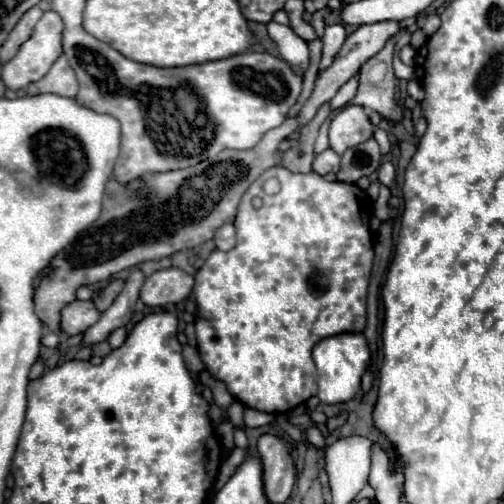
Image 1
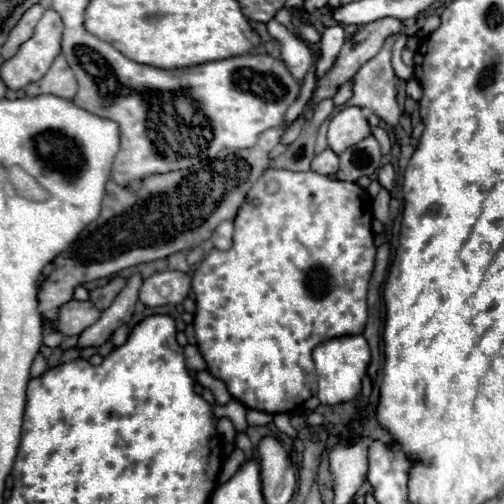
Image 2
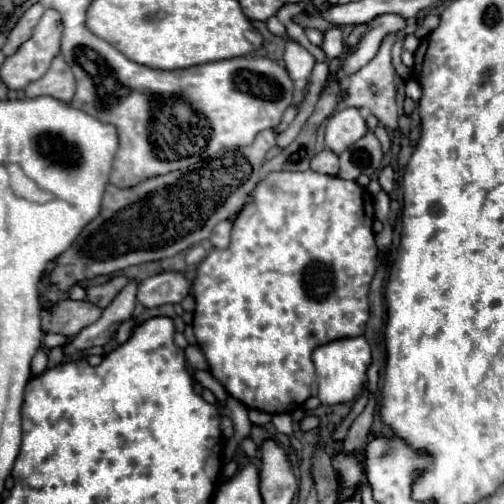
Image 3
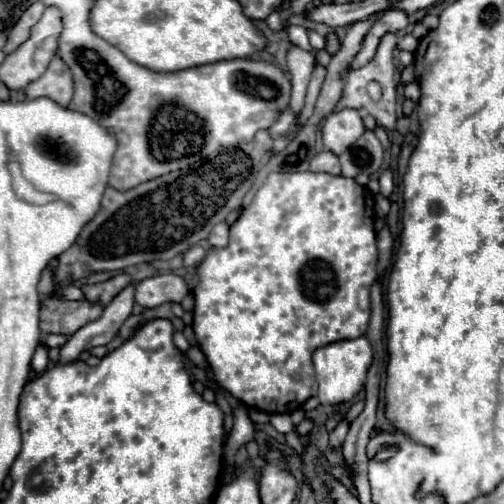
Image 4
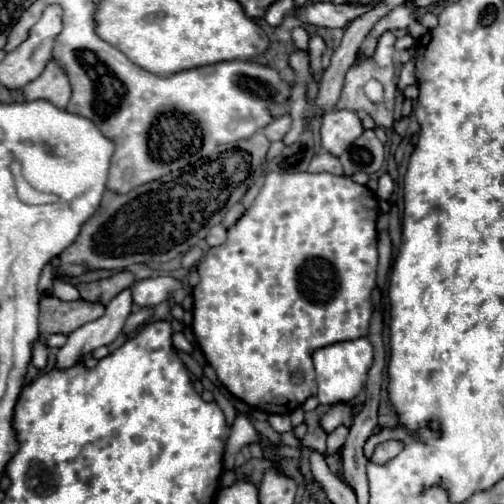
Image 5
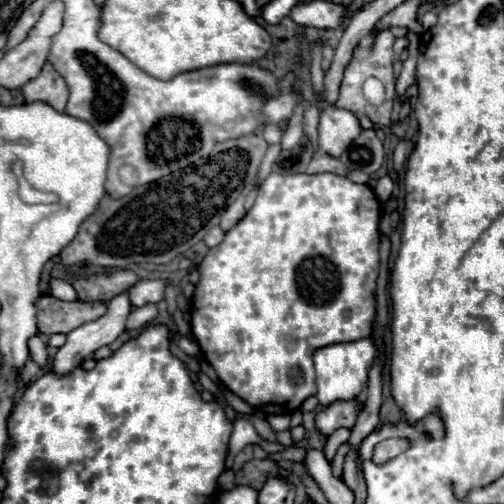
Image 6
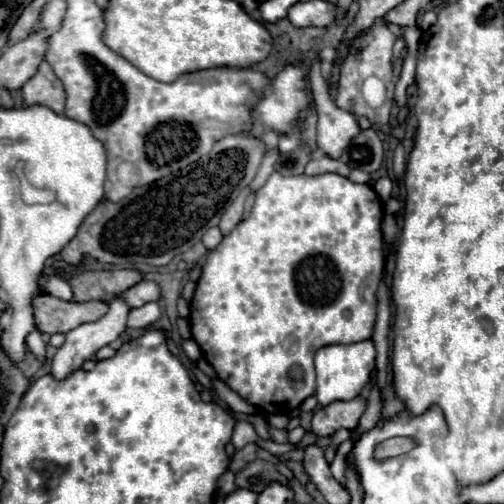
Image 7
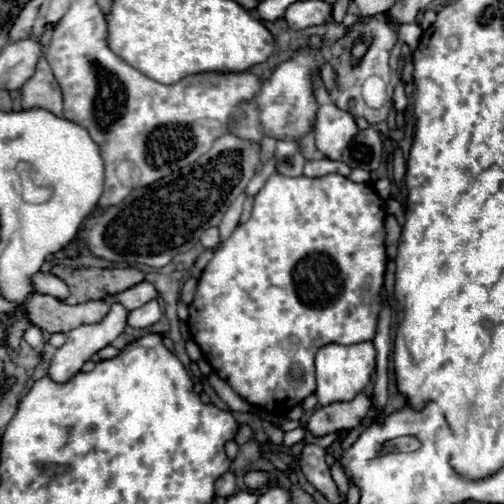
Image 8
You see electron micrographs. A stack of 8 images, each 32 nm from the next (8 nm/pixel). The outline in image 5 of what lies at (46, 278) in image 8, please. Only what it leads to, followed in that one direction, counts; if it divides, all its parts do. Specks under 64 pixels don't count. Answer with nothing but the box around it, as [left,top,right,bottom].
[52,280,80,300]

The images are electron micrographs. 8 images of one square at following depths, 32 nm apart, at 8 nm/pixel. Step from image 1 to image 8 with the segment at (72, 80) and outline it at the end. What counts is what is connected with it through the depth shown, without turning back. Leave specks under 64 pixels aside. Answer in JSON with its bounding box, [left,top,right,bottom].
[22,58,64,116]

